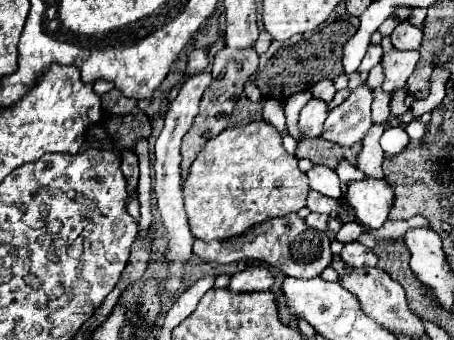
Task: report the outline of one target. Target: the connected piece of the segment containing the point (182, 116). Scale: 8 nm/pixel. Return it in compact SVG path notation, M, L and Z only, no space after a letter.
M202 71L198 75L192 75L188 77L180 91L178 91L178 97L170 103L170 109L164 117L164 129L156 141L156 163L154 163L154 193L156 193L156 199L158 199L158 213L162 217L162 223L164 223L164 239L166 239L166 249L164 249L164 259L166 259L166 267L168 267L168 275L166 275L166 281L164 281L164 295L174 299L178 289L182 287L182 281L184 281L184 275L186 275L186 265L192 257L192 241L194 241L194 235L190 233L190 227L188 227L188 219L184 215L184 203L182 203L182 177L180 177L180 161L182 161L182 155L180 155L180 143L182 143L182 137L186 135L186 131L190 129L194 117L198 115L198 101L204 93L204 89L208 87L208 81L212 81L212 75L210 71Z

